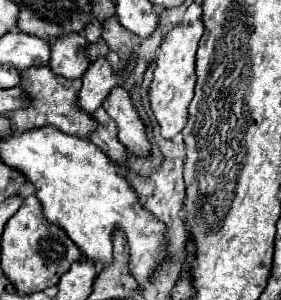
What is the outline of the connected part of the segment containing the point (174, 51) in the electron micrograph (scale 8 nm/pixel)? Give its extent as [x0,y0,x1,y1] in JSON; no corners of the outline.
[148,21,202,139]

